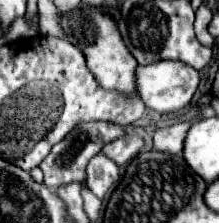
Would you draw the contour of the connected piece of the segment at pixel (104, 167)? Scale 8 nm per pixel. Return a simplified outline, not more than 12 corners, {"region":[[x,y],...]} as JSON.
{"region":[[97,153],[87,165],[87,185],[103,199],[119,179],[119,165]]}

